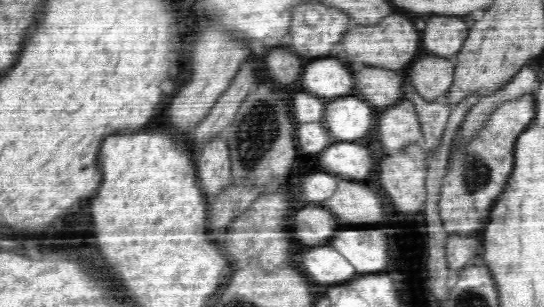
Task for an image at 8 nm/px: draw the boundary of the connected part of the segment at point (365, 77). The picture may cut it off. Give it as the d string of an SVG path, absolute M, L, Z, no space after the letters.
M366 67L354 79L356 93L377 110L390 108L402 100L404 71Z

